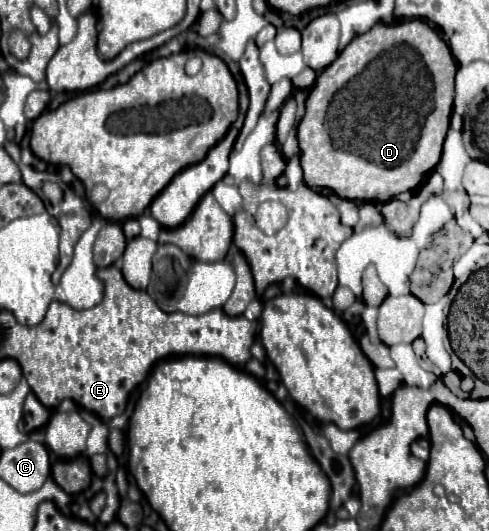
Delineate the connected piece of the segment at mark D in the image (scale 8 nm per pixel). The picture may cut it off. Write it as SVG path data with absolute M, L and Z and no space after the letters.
M402 19L392 23L376 23L370 33L364 33L364 37L354 37L352 43L348 43L336 61L328 65L316 79L308 99L306 99L306 115L298 125L298 141L300 141L300 161L304 169L304 181L310 187L328 187L336 191L340 197L352 199L352 201L388 201L396 197L402 191L412 191L420 185L422 177L432 171L442 155L442 143L450 125L450 111L454 101L454 75L456 75L456 59L450 51L450 47L442 41L442 37L436 33L432 25L428 25L422 19Z

